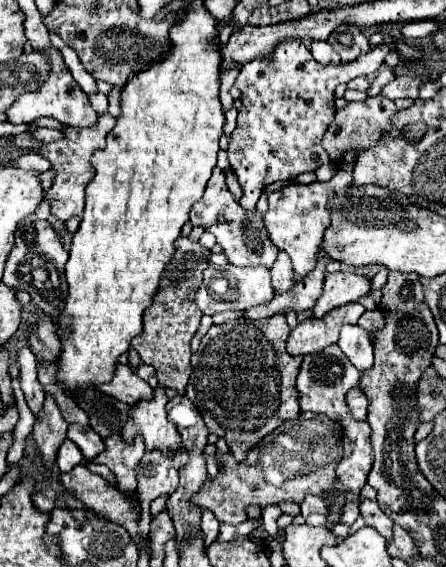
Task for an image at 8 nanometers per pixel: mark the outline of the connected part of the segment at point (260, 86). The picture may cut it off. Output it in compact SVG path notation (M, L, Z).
M287 40L275 48L271 60L253 60L241 68L235 86L243 92L243 106L239 108L237 128L231 134L227 152L229 164L243 188L239 200L243 208L255 208L263 186L293 180L297 174L315 172L329 162L321 138L335 114L335 88L357 76L375 74L383 68L383 58L395 48L397 40L383 42L355 62L323 66L311 58L309 48L301 40Z

